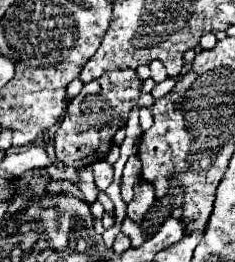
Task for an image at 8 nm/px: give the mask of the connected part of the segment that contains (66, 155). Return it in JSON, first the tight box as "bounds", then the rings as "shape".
{"bounds":[54,70,154,168],"shape":[[[136,70],[104,72],[98,80],[84,84],[82,92],[68,104],[66,116],[62,118],[54,136],[56,158],[64,166],[84,168],[98,160],[104,160],[112,148],[114,134],[126,126],[132,108],[150,108],[154,104],[152,94],[142,92],[142,80]]]}

